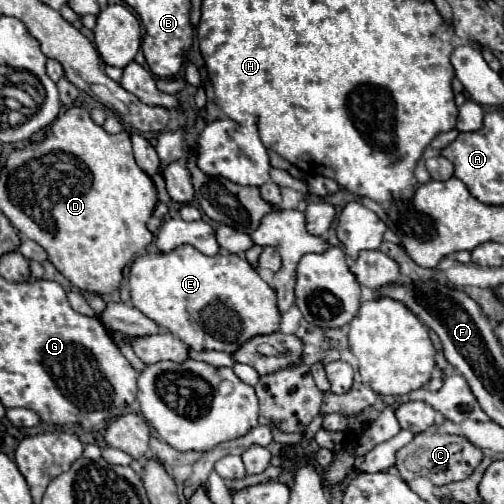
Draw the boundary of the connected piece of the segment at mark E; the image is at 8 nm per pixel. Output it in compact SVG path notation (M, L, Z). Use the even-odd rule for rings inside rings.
M182 245L172 253L150 251L138 257L130 267L128 287L130 299L136 309L156 321L160 327L166 327L172 335L182 339L194 351L212 349L234 355L234 349L250 341L250 337L276 333L282 321L282 311L278 307L274 289L258 275L258 271L244 257L238 257L234 253L218 253L214 257L208 257L192 245Z

